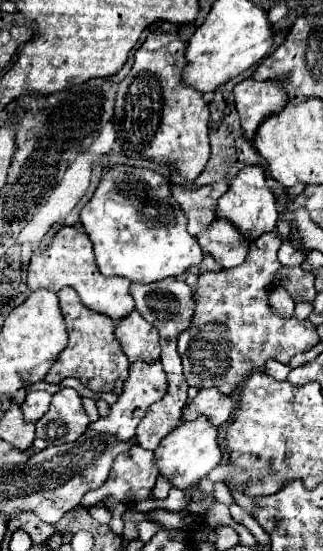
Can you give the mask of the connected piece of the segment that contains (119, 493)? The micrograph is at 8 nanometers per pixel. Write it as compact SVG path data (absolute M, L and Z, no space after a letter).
M133 445L127 453L121 453L111 467L111 473L103 487L83 495L81 505L93 507L95 503L111 497L119 503L137 503L151 497L151 489L157 481L157 467L153 465L153 453L141 445Z

